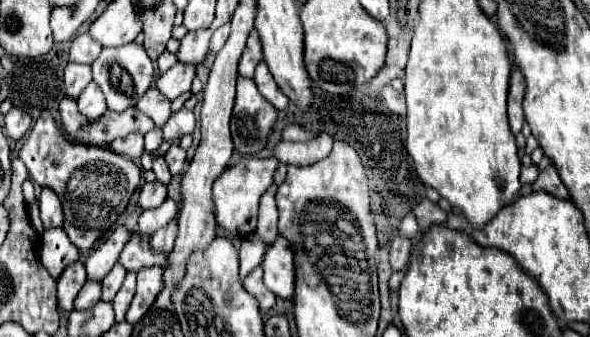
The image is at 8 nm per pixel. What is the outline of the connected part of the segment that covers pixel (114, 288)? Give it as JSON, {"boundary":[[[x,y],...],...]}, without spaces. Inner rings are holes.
{"boundary":[[[115,265],[107,275],[105,275],[105,279],[101,281],[101,301],[111,301],[113,297],[115,297],[115,293],[119,291],[119,287],[121,287],[121,283],[123,283],[123,279],[125,279],[125,273],[127,271],[123,271],[123,267],[119,267],[119,265]]]}

